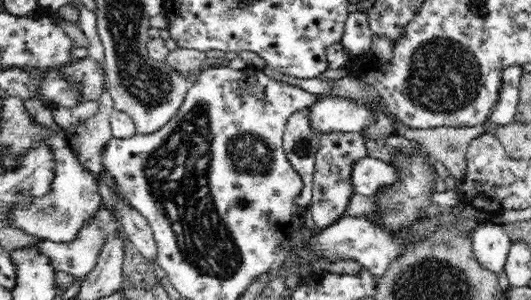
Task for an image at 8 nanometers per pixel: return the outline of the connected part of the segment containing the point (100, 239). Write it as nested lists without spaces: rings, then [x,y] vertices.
[[[102,205],[102,211],[98,213],[98,217],[96,217],[88,227],[84,227],[84,229],[80,231],[80,235],[78,235],[76,241],[56,243],[45,240],[34,243],[34,246],[36,246],[42,254],[46,254],[46,257],[50,260],[50,266],[57,272],[62,271],[64,273],[73,274],[76,278],[84,278],[86,273],[94,269],[100,252],[108,241],[105,237],[108,234],[111,234],[114,237],[121,227],[122,225],[120,226],[120,222],[118,222],[116,215],[110,209],[106,208],[106,205]]]

